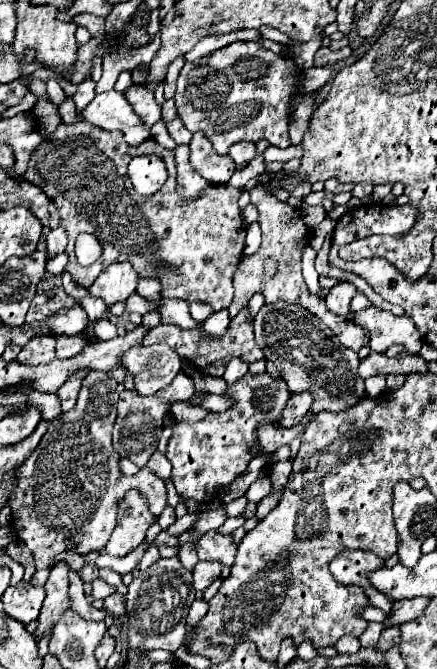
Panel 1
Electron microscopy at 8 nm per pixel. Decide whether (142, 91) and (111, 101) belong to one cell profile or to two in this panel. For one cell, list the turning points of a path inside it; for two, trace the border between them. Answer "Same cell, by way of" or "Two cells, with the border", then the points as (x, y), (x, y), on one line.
Two cells, with the border (124, 93), (125, 99), (132, 107), (132, 110), (151, 129)

